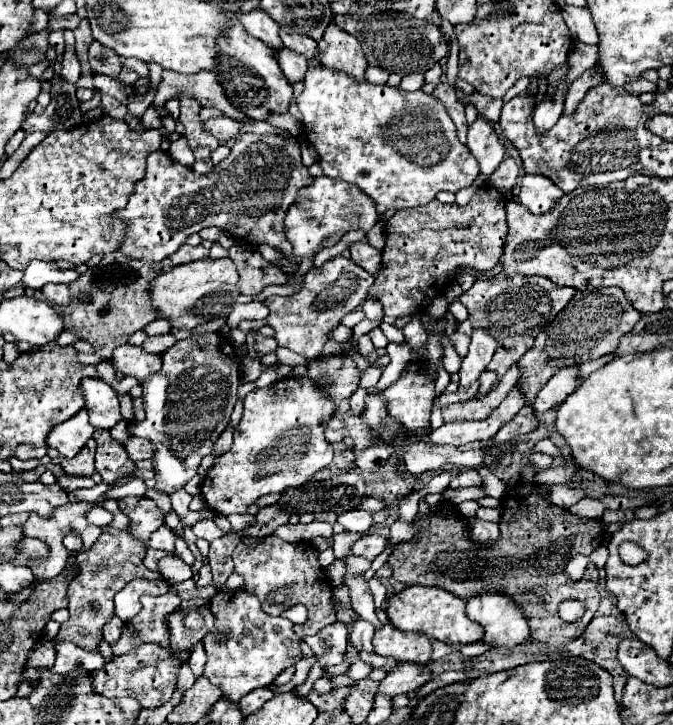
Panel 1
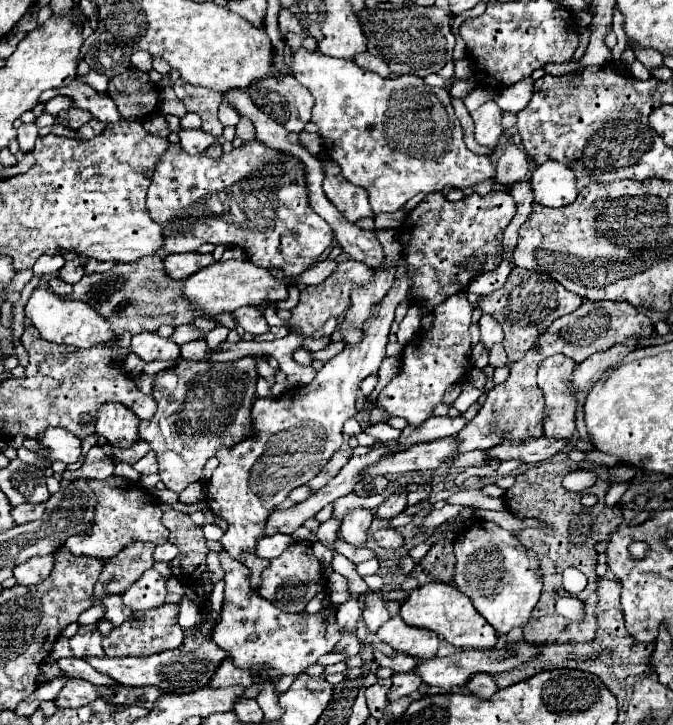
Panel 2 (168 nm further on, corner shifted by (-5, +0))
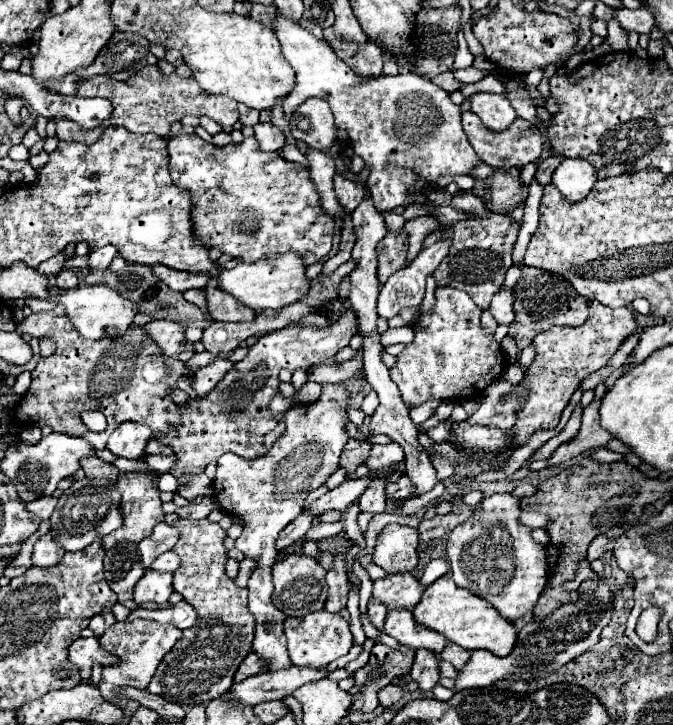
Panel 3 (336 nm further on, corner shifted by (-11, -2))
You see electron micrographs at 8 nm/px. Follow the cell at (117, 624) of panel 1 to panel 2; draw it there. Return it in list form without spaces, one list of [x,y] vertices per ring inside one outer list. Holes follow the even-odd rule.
[[[122,596],[106,598],[106,620],[110,620],[112,626],[124,624],[124,620],[126,620],[130,614],[132,614],[132,610],[122,604]]]

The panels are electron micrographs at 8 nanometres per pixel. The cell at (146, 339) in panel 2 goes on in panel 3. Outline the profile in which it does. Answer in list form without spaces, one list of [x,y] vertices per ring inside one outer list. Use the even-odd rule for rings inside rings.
[[[154,320],[142,328],[156,340],[164,356],[186,362],[196,354],[194,344],[184,338],[184,328],[172,320]]]

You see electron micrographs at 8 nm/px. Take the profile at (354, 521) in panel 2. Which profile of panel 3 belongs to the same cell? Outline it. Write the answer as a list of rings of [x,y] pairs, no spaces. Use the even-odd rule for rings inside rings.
[[[376,478],[360,496],[360,512],[380,514],[384,512],[384,508],[386,508],[386,480]]]

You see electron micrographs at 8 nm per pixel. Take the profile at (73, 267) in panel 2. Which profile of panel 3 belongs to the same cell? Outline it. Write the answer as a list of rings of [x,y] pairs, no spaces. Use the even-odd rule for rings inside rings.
[[[104,246],[90,252],[90,270],[106,270],[110,262],[118,256],[118,250],[114,246]]]

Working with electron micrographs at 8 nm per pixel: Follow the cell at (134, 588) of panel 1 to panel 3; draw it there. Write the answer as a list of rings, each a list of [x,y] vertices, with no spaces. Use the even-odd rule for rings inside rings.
[[[146,570],[146,574],[138,580],[138,584],[134,588],[134,600],[136,600],[136,604],[144,604],[144,602],[164,604],[164,602],[168,602],[172,592],[174,592],[172,574]]]

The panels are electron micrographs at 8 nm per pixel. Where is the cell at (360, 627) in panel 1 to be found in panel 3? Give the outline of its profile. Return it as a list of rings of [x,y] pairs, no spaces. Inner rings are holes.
[[[398,572],[374,580],[372,596],[384,602],[388,608],[414,608],[420,602],[424,588],[426,586],[422,586],[414,574]]]

